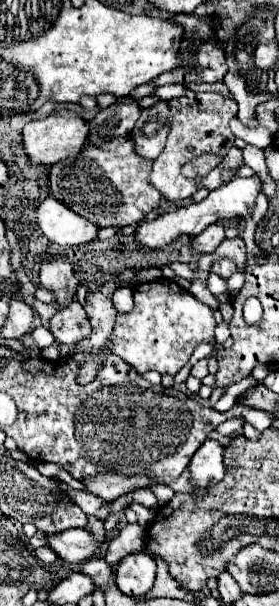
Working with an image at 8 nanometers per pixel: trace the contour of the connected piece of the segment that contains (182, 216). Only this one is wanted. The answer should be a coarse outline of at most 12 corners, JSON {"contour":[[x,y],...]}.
{"contour":[[240,178],[202,202],[144,222],[134,238],[148,248],[196,236],[218,220],[254,212],[262,182]]}

